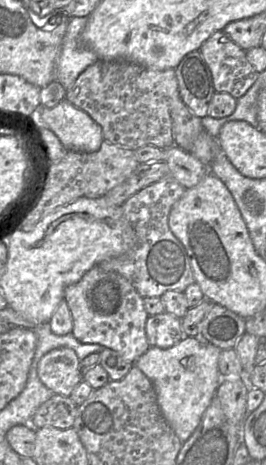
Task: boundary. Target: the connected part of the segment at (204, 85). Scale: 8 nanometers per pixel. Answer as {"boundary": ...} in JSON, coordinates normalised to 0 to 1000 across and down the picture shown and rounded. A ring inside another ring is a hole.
{"boundary":[[[752,108],[699,116],[658,146],[673,204],[741,252],[782,247],[782,228],[808,202],[797,159]]]}

